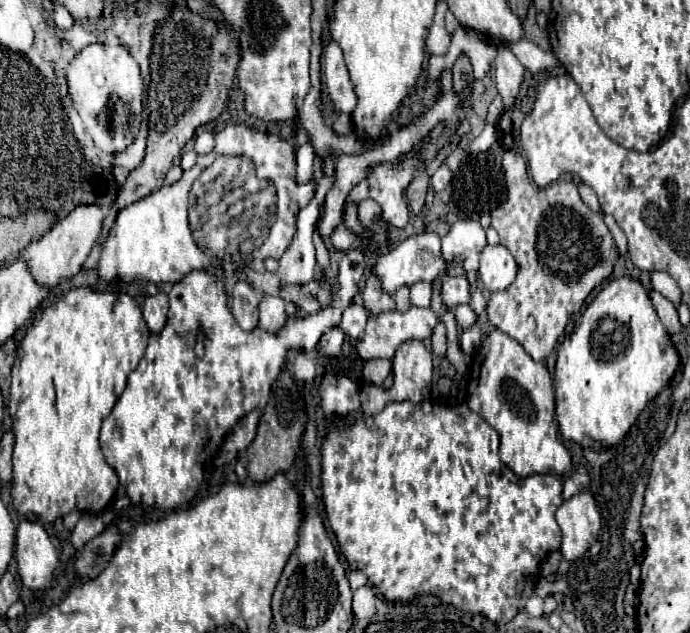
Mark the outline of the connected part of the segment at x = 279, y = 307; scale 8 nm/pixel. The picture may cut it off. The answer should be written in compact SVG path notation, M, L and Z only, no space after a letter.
M265 294L259 302L259 326L265 332L281 332L281 328L285 328L287 318L283 314L283 300L279 296L269 296Z

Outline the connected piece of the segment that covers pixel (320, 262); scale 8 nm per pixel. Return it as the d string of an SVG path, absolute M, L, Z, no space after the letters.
M313 232L313 244L317 250L317 266L323 268L323 274L325 274L325 268L329 268L329 252L327 252L327 248L317 232Z

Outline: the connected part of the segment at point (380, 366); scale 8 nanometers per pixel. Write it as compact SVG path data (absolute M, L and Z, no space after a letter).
M367 360L363 368L363 380L381 386L391 372L391 360Z

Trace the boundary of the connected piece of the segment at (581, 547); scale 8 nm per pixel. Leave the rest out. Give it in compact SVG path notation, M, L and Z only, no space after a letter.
M583 490L561 504L557 510L557 524L563 534L563 558L573 562L581 558L597 540L601 530L601 516L591 492Z

